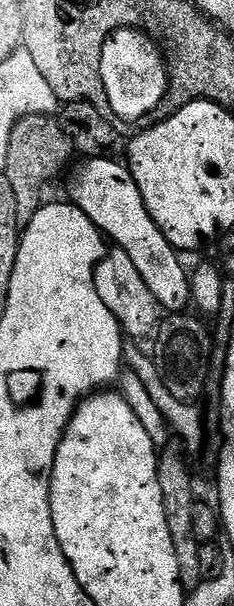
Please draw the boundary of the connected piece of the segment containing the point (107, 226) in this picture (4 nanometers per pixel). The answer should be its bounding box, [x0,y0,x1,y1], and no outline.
[68,156,187,307]

